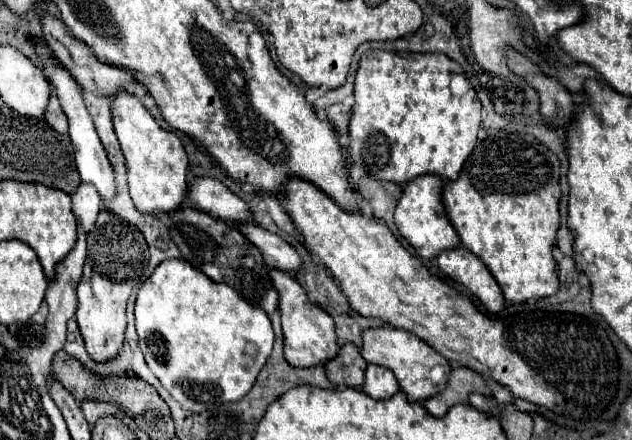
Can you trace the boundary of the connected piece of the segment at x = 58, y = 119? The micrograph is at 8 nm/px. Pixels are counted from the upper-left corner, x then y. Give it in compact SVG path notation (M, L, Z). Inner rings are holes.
M51 93L51 99L49 99L49 107L47 107L47 123L49 123L55 131L67 135L67 117L63 115L59 97L57 97L55 93Z

